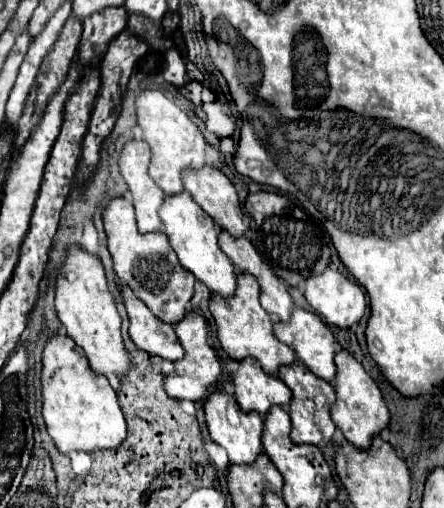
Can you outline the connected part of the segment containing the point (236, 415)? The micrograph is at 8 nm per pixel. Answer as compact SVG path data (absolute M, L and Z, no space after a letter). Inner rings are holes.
M215 392L205 400L205 418L207 428L215 444L227 450L229 460L233 464L253 464L257 462L257 456L263 454L263 418L257 412L241 412L237 400L227 392Z

